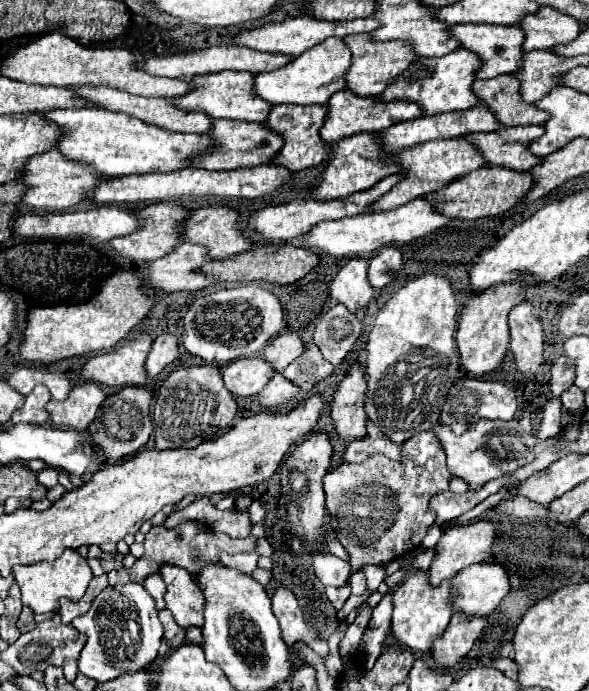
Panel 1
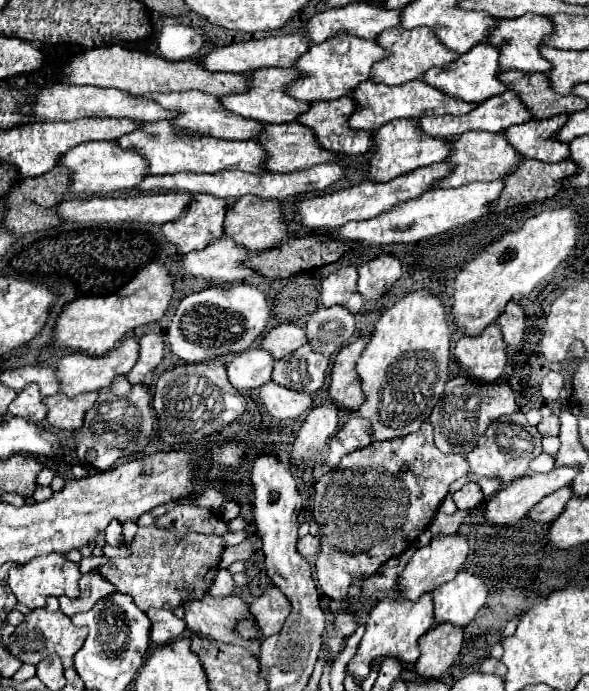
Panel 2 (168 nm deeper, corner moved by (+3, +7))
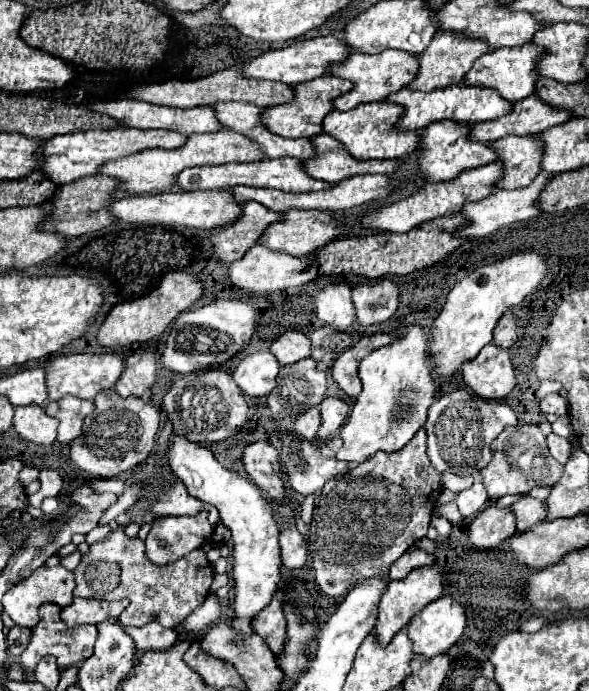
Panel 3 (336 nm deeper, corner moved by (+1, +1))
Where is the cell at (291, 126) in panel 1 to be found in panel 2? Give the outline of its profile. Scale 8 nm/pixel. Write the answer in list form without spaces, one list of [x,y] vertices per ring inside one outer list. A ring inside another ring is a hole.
[[[344,96],[340,100],[330,100],[330,102],[328,100],[318,100],[316,104],[310,104],[308,112],[302,112],[296,120],[314,132],[316,140],[320,142],[320,146],[324,150],[332,150],[334,154],[344,154],[344,156],[348,156],[348,154],[364,154],[372,146],[370,132],[348,128],[346,120],[348,120],[348,116],[352,112],[354,112],[354,102],[348,96]]]

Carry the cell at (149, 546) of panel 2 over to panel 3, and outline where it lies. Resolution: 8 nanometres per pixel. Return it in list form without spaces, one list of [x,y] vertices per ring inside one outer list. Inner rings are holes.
[[[124,528],[110,532],[104,540],[94,542],[80,564],[74,570],[76,588],[74,596],[94,600],[122,600],[128,598],[130,606],[124,612],[124,626],[144,626],[146,622],[158,622],[166,628],[176,628],[194,608],[198,608],[210,592],[214,572],[206,560],[206,554],[198,548],[172,564],[158,566],[148,560],[144,542],[140,538],[128,538]]]

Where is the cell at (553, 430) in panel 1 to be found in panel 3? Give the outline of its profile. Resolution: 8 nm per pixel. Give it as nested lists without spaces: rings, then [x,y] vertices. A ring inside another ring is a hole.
[[[550,434],[550,436],[546,438],[546,442],[548,442],[548,448],[550,448],[550,454],[552,454],[558,462],[566,464],[566,462],[570,460],[572,444],[570,444],[568,438],[560,438],[560,436],[556,436],[556,434]]]

